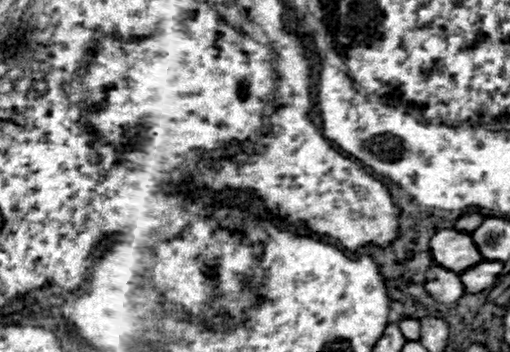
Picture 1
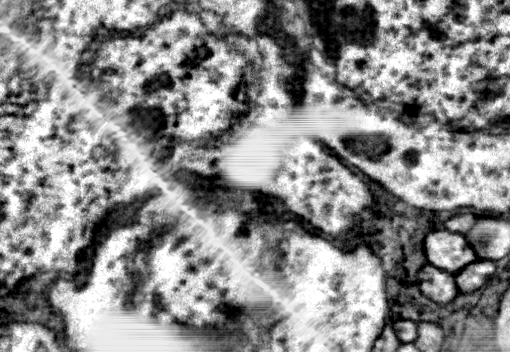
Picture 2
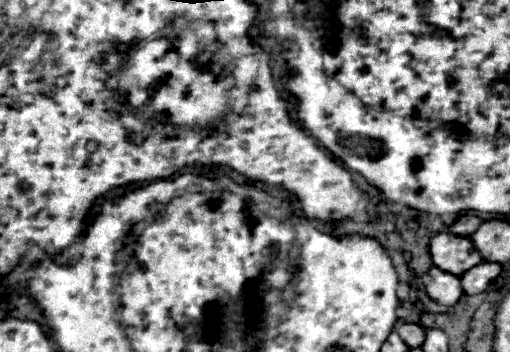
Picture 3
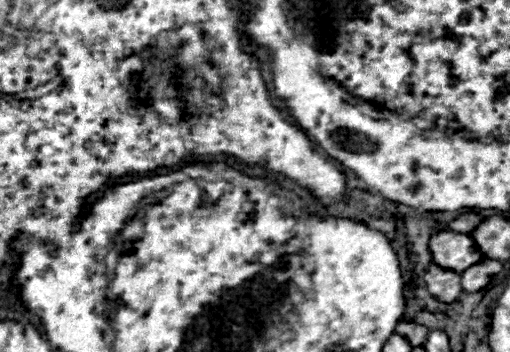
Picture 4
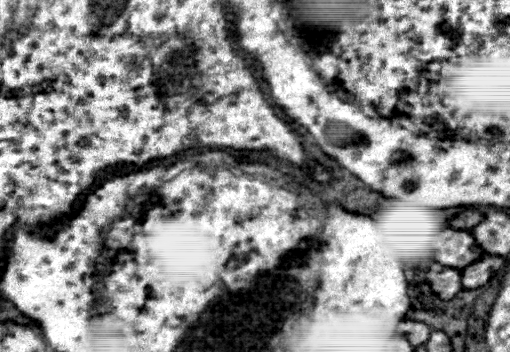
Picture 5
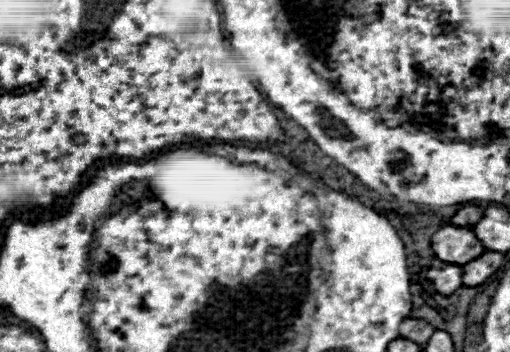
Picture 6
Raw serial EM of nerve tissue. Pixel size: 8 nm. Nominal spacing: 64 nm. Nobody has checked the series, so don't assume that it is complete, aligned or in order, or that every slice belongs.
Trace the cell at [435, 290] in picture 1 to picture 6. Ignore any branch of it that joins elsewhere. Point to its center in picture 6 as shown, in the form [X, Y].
[446, 281]

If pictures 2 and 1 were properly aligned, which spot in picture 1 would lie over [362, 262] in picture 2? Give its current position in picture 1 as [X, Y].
[369, 259]

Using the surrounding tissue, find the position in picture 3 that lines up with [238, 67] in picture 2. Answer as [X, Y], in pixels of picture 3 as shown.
[243, 72]

